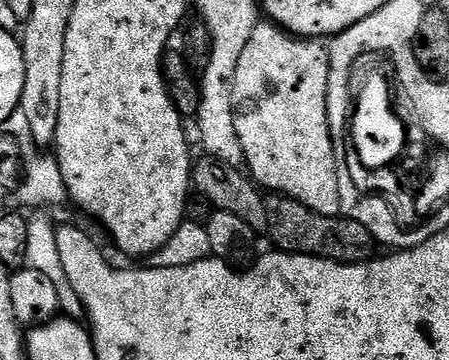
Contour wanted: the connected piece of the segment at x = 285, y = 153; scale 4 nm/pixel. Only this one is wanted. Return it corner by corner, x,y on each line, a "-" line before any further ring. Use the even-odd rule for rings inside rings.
269,20
259,21
240,56
240,64
236,64
232,104
236,136
240,136
240,148
249,177
263,191
288,197
293,202
304,204
312,212
337,218
342,214
342,205
336,156
328,128
329,71
330,55
321,41
296,38

